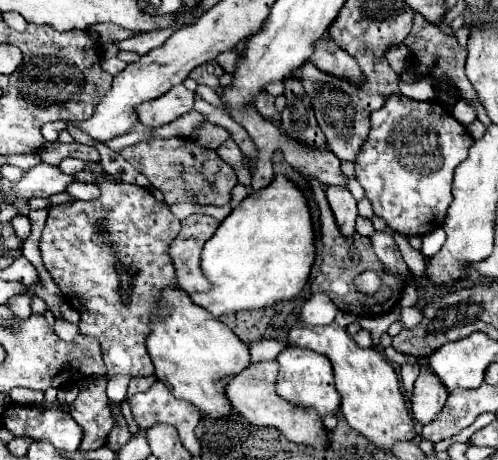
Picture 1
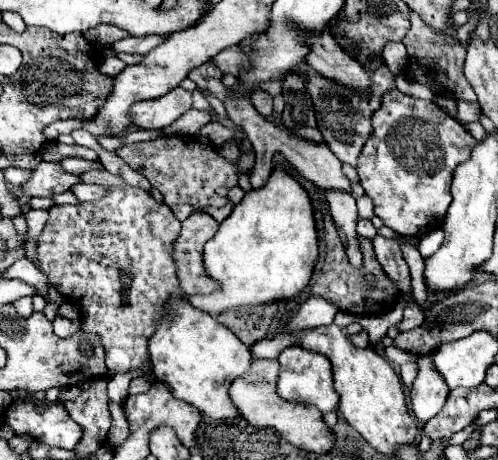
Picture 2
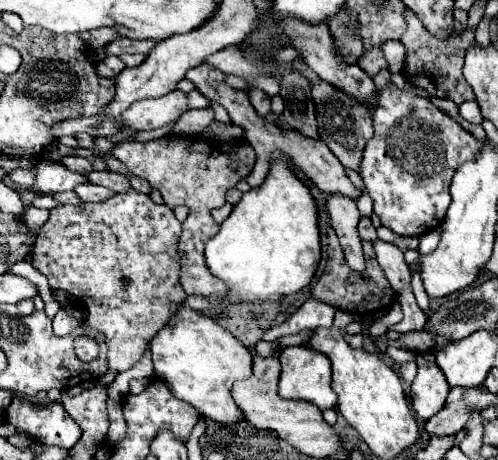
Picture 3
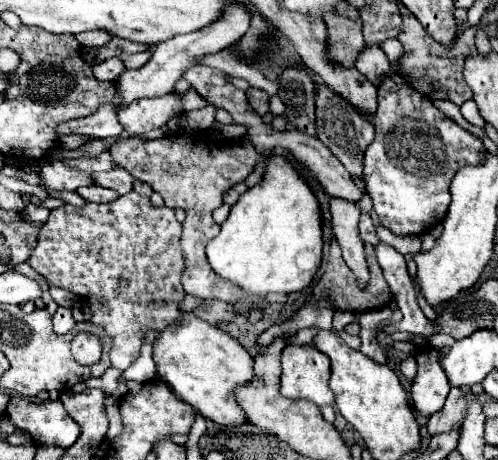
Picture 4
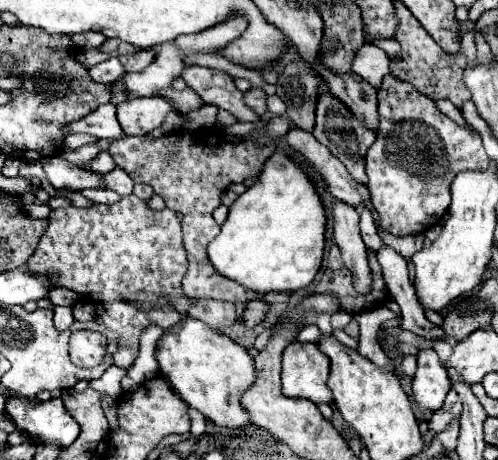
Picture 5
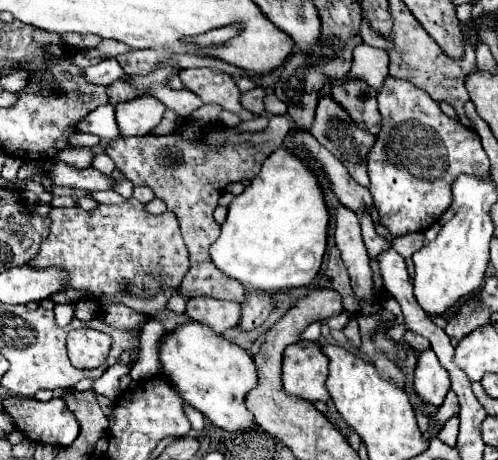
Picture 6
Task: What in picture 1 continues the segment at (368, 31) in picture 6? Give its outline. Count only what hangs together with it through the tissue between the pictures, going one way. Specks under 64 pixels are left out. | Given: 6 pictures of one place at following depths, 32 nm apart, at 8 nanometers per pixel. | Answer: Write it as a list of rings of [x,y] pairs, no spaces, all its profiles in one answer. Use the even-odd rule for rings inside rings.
[[[404,43],[392,46],[385,56],[391,66],[391,68],[397,74],[401,74],[404,71],[405,62],[410,56],[409,50]]]

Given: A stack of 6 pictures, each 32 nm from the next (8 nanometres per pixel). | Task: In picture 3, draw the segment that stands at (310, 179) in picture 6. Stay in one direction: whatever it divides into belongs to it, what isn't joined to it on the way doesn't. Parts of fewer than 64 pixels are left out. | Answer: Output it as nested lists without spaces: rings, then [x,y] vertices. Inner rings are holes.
[[[278,158],[270,162],[266,180],[258,188],[252,188],[242,194],[240,202],[234,204],[230,216],[222,222],[220,232],[206,244],[206,264],[214,276],[230,284],[232,288],[230,296],[226,300],[216,296],[214,298],[188,296],[184,300],[184,306],[192,310],[206,310],[216,304],[234,304],[238,300],[266,300],[272,294],[290,296],[310,284],[318,268],[318,262],[320,262],[320,230],[316,202],[306,184],[296,178],[296,174],[282,158]]]

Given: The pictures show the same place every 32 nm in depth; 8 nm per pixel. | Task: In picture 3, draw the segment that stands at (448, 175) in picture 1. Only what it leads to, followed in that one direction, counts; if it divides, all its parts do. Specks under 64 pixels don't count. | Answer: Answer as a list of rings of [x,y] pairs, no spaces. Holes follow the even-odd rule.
[[[388,84],[378,94],[374,138],[366,144],[360,176],[374,202],[382,226],[398,236],[422,236],[438,228],[450,206],[450,180],[456,168],[476,158],[482,142],[456,120],[438,110],[428,98]]]

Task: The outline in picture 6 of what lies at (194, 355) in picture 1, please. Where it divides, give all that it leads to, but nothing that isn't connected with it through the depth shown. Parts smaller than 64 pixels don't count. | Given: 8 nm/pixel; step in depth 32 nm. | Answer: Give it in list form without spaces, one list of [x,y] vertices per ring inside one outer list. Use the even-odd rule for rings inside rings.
[[[188,322],[164,336],[160,344],[160,364],[164,376],[174,384],[182,400],[190,402],[206,418],[228,432],[250,430],[254,424],[252,412],[244,406],[244,398],[256,386],[258,374],[252,356],[240,346],[216,336],[206,324]]]

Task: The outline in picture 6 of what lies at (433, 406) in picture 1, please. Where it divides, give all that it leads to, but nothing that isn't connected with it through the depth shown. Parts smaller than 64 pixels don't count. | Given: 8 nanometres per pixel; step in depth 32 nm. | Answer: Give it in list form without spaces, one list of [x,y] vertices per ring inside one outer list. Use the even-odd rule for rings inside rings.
[[[424,350],[418,356],[414,376],[414,390],[420,396],[420,400],[430,406],[440,406],[444,402],[446,392],[450,390],[450,378],[432,350]]]

